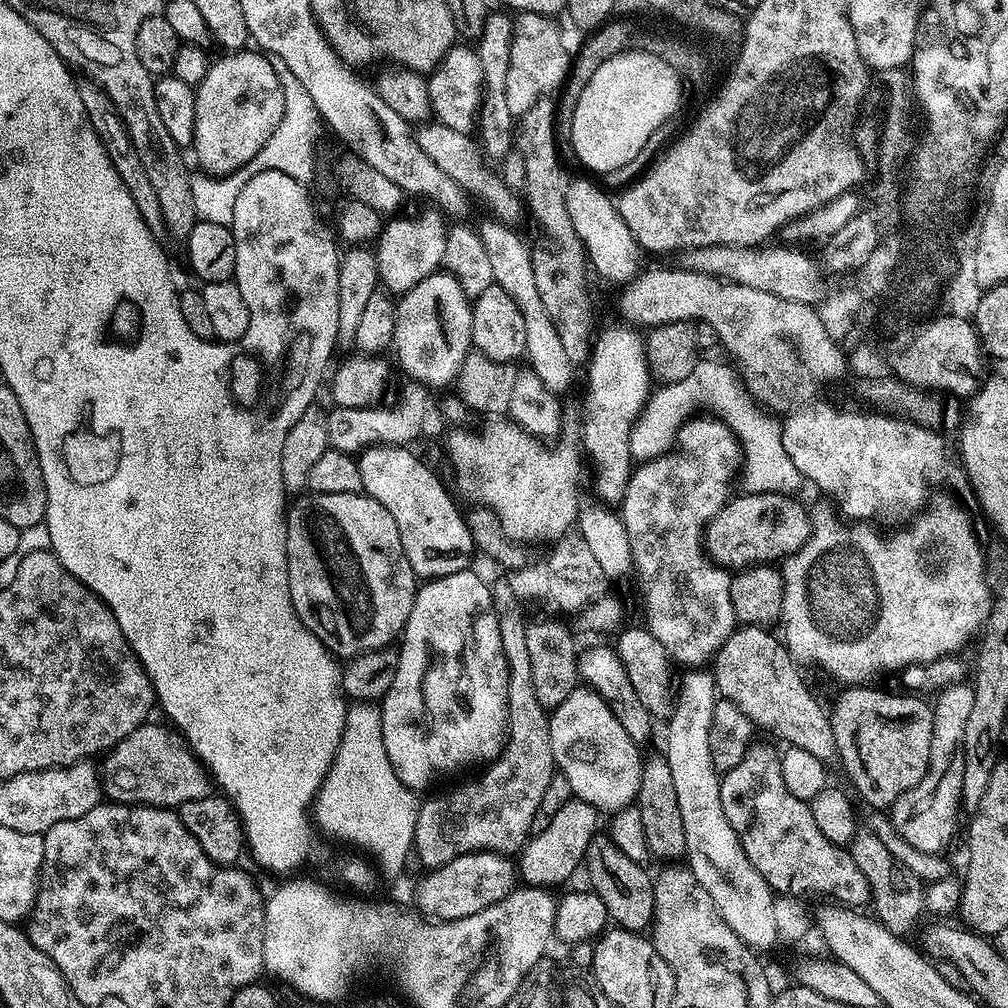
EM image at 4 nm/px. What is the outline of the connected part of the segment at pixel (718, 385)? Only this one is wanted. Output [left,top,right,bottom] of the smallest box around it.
[630,359,802,493]

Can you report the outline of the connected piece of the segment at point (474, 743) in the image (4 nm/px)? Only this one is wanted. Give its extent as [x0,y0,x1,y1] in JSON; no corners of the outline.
[379,570,508,790]

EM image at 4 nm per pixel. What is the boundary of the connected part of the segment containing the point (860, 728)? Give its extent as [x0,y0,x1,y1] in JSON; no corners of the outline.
[830,686,932,809]

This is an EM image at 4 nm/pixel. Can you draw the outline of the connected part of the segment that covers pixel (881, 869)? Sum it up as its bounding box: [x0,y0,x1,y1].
[850,831,925,938]

